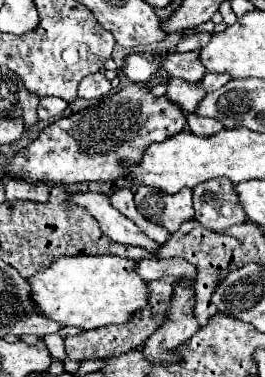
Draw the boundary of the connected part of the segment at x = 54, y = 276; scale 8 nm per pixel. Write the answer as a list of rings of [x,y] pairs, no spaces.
[[[117,255],[61,257],[45,271],[29,277],[27,283],[41,317],[87,331],[111,323],[127,323],[135,311],[147,305],[147,283],[133,269],[135,261]]]

